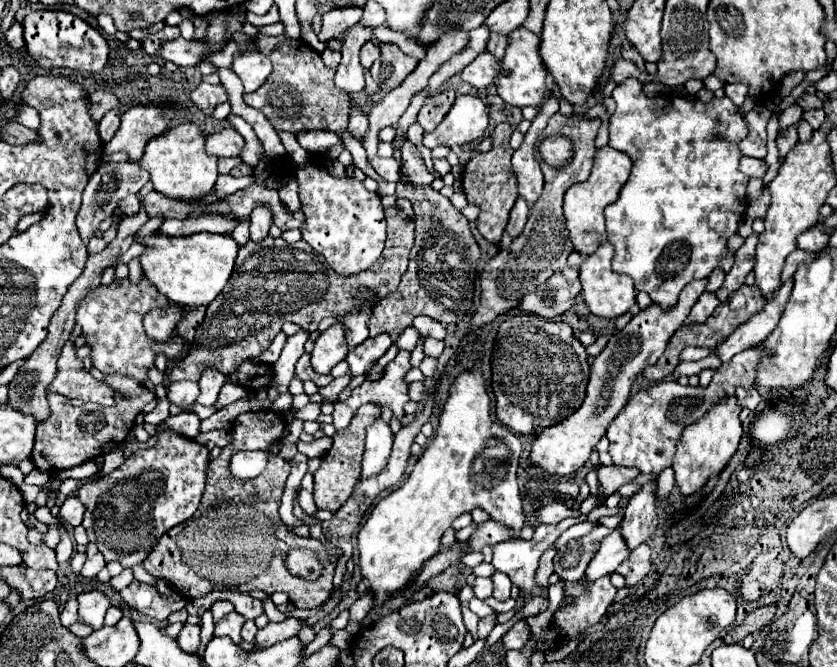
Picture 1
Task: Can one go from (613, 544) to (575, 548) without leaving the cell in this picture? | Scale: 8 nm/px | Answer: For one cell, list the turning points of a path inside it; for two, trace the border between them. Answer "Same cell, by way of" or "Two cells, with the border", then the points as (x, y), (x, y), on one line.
Two cells, with the border (584, 579), (585, 570), (600, 548), (600, 543), (604, 540), (604, 537), (607, 537), (612, 532), (612, 529)

